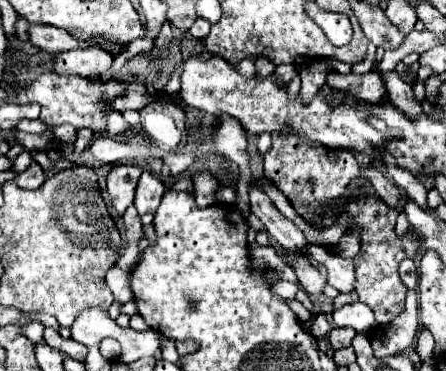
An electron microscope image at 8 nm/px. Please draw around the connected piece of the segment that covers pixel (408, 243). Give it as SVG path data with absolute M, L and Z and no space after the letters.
M367 195L349 203L345 215L339 217L339 221L353 217L353 221L349 223L349 229L353 225L361 225L361 253L359 253L359 259L355 261L355 273L357 273L355 291L359 293L359 301L363 301L373 309L375 319L381 325L393 321L405 307L407 287L399 277L399 263L405 257L413 257L417 251L417 239L413 239L413 235L409 233L403 237L395 235L393 229L395 229L397 215L399 213L389 205L385 205L383 201L377 201L373 195Z

